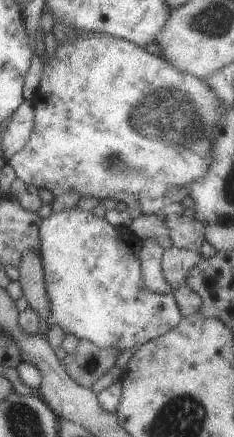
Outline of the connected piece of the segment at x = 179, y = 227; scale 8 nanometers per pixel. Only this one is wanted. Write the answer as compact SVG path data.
M182 215L169 224L170 244L179 249L198 251L205 240L204 225L195 217Z

